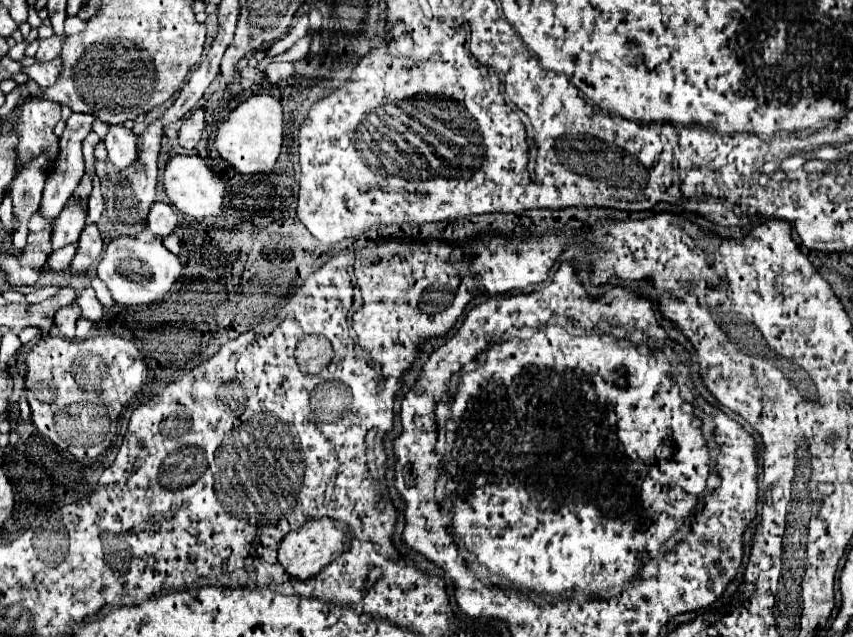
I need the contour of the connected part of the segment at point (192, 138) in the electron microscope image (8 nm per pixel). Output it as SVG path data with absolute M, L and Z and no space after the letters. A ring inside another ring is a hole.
M201 107L189 113L189 117L183 121L179 129L179 145L183 149L195 149L195 145L201 141L203 127L205 127L205 109Z

